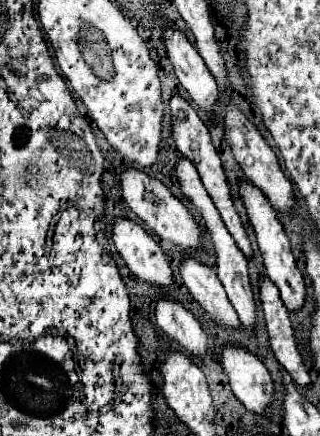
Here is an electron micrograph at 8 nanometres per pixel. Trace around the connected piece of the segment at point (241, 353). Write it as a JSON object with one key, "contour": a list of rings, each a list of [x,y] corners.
{"contour":[[[237,346],[223,348],[221,364],[233,394],[243,402],[243,406],[253,414],[265,416],[275,394],[273,380],[265,364],[251,352]]]}

